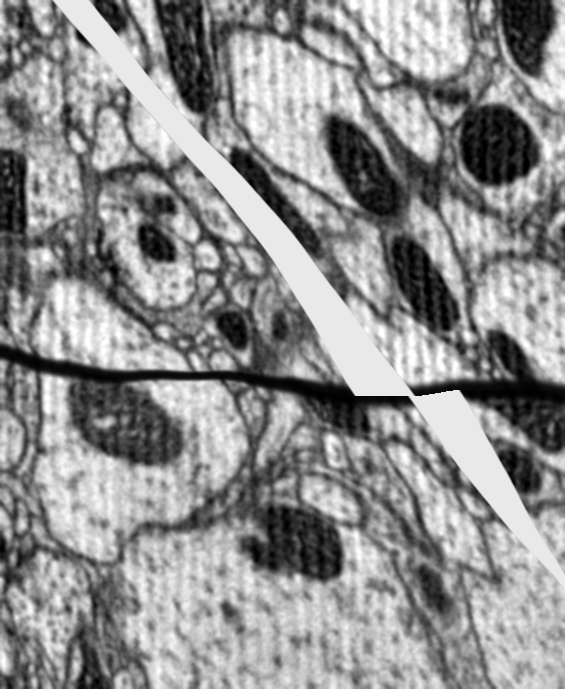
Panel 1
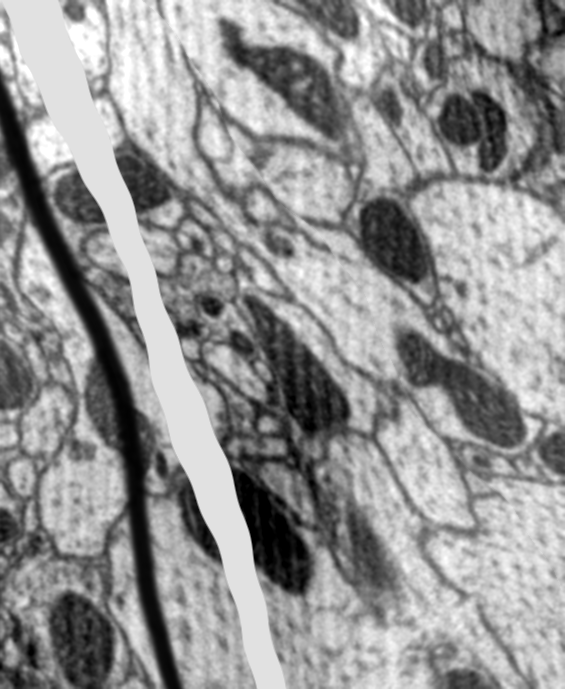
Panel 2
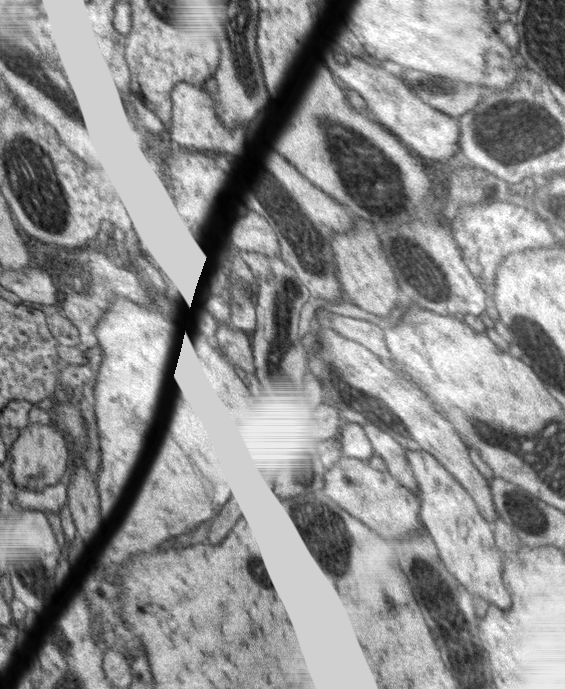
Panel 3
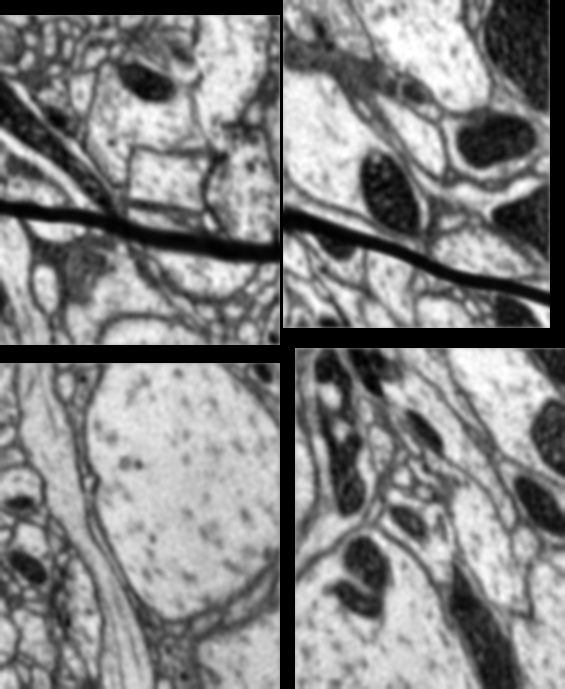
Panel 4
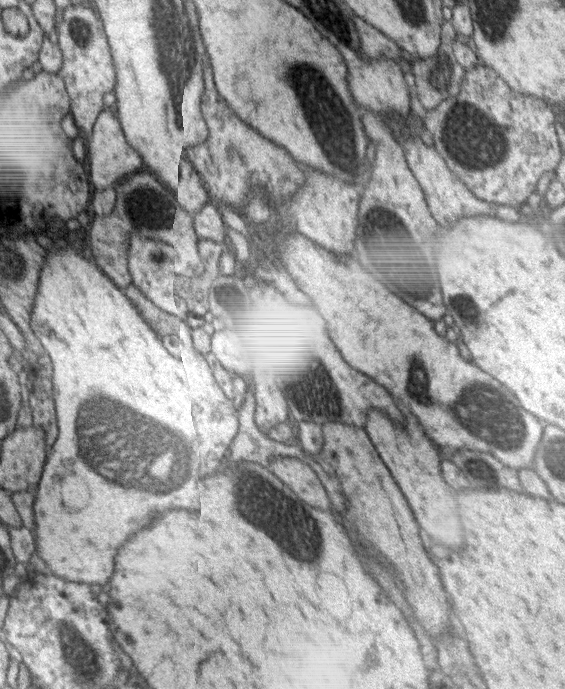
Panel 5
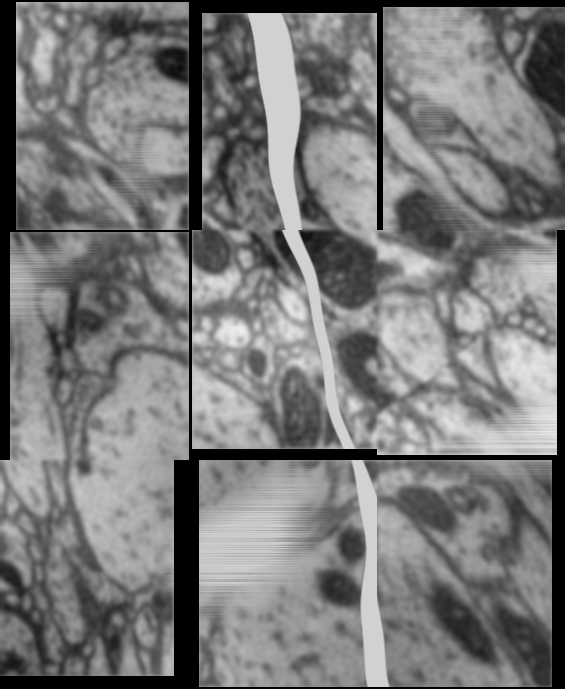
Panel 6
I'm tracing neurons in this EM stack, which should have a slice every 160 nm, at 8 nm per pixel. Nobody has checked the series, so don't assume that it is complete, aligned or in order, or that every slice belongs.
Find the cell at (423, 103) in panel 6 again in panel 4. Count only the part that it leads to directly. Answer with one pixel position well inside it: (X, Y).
(408, 90)

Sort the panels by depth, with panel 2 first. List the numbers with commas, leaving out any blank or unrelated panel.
2, 5, 1, 3, 4, 6

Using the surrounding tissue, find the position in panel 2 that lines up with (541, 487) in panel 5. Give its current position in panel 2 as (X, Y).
(556, 486)

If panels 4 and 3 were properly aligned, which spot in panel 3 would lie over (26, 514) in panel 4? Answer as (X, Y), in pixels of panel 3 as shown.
(46, 505)

